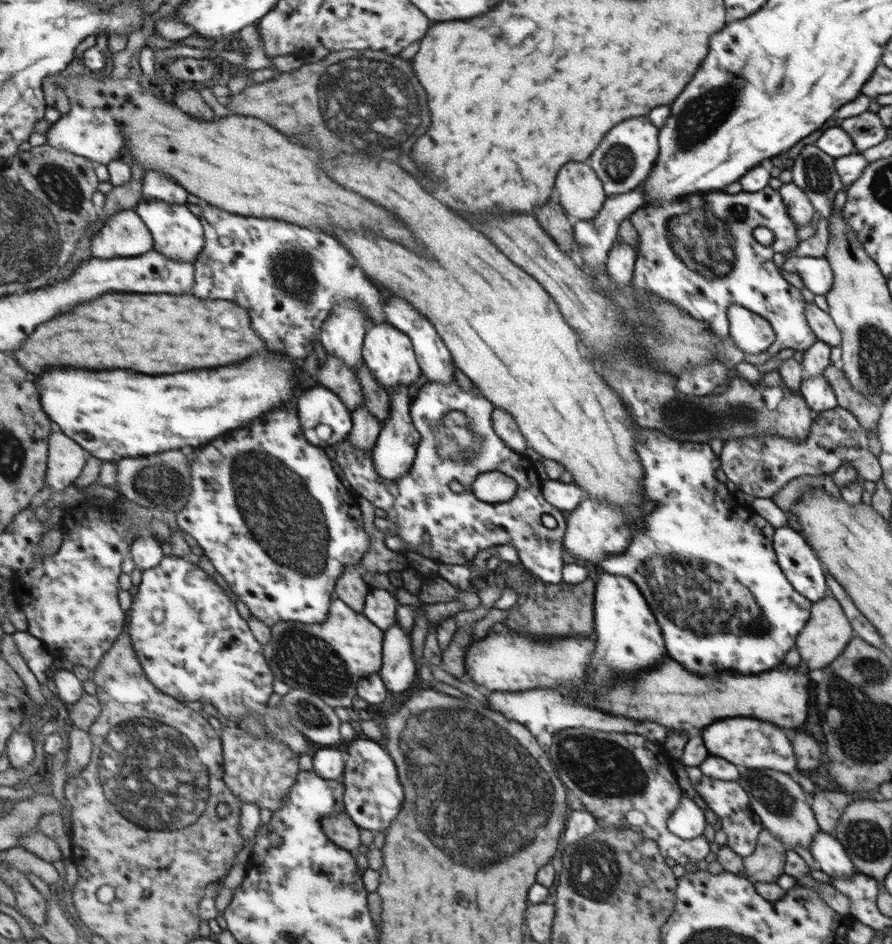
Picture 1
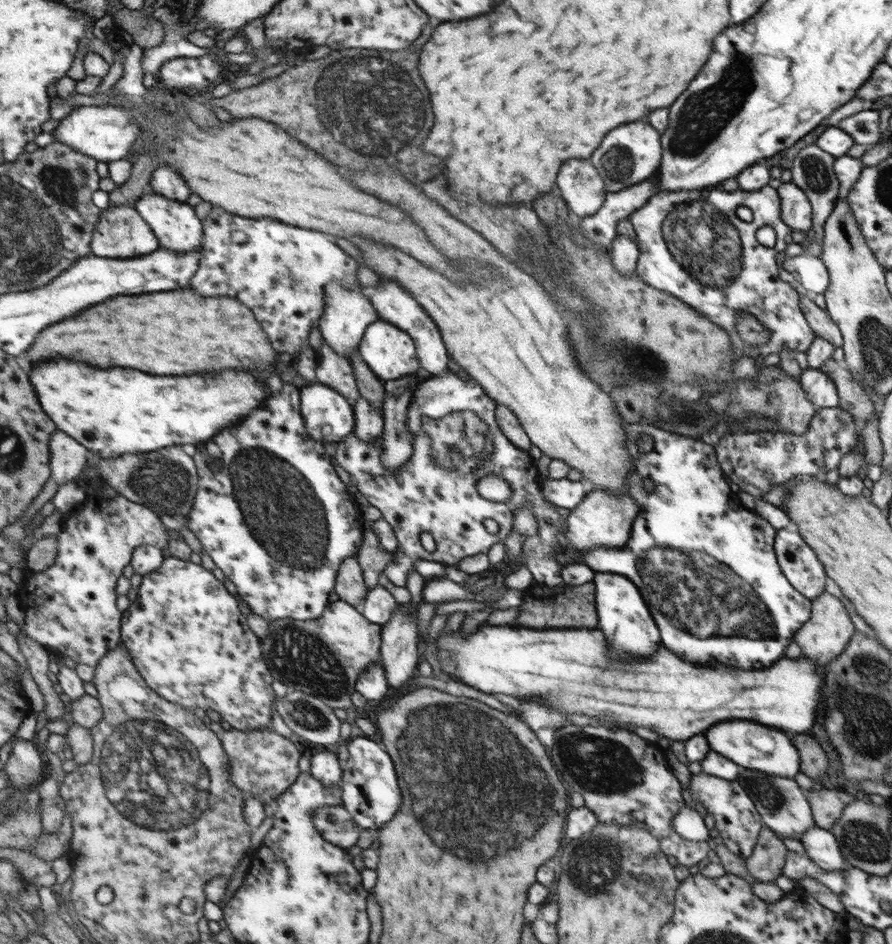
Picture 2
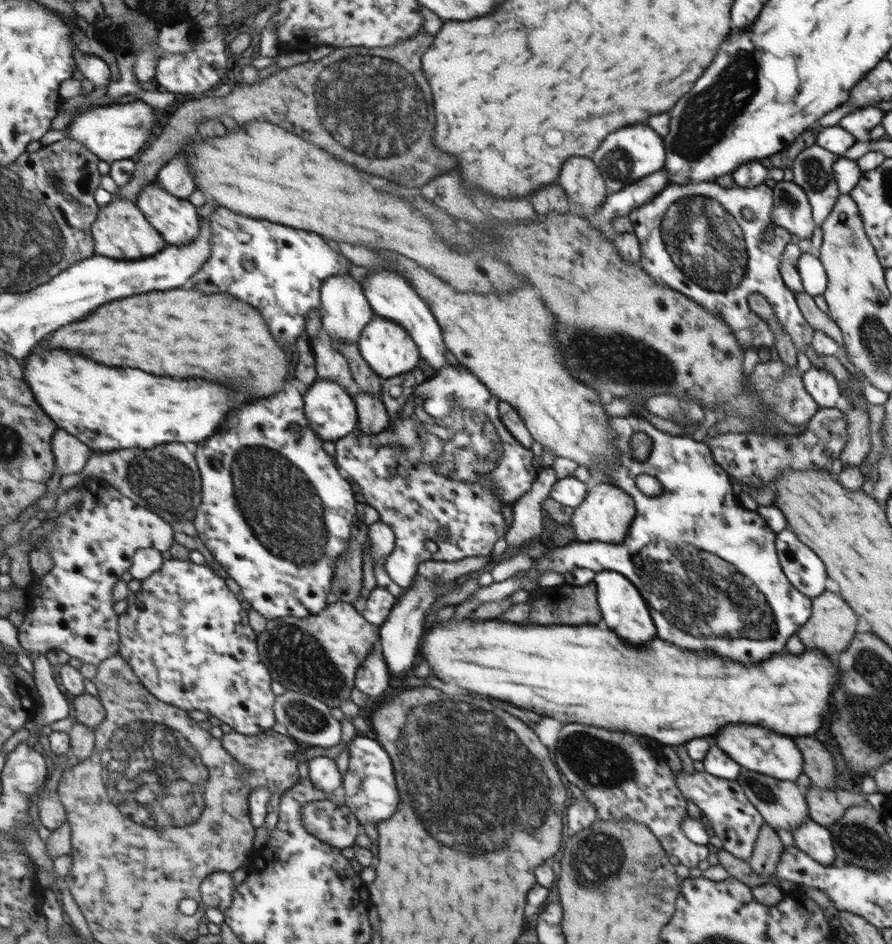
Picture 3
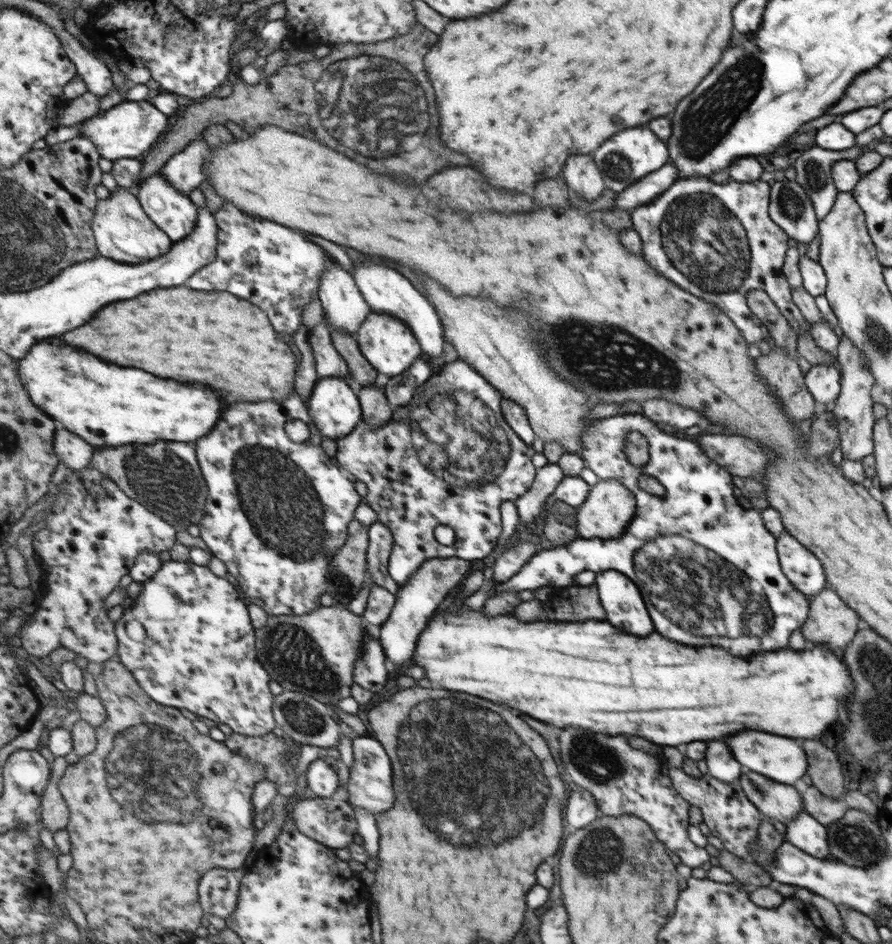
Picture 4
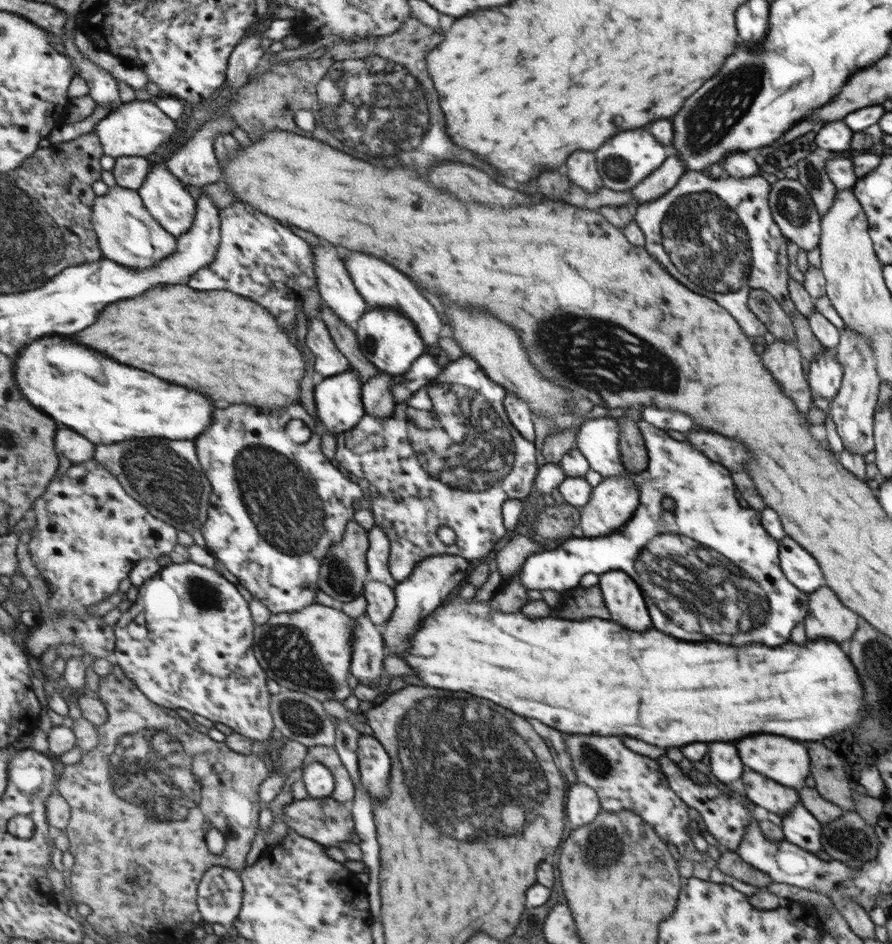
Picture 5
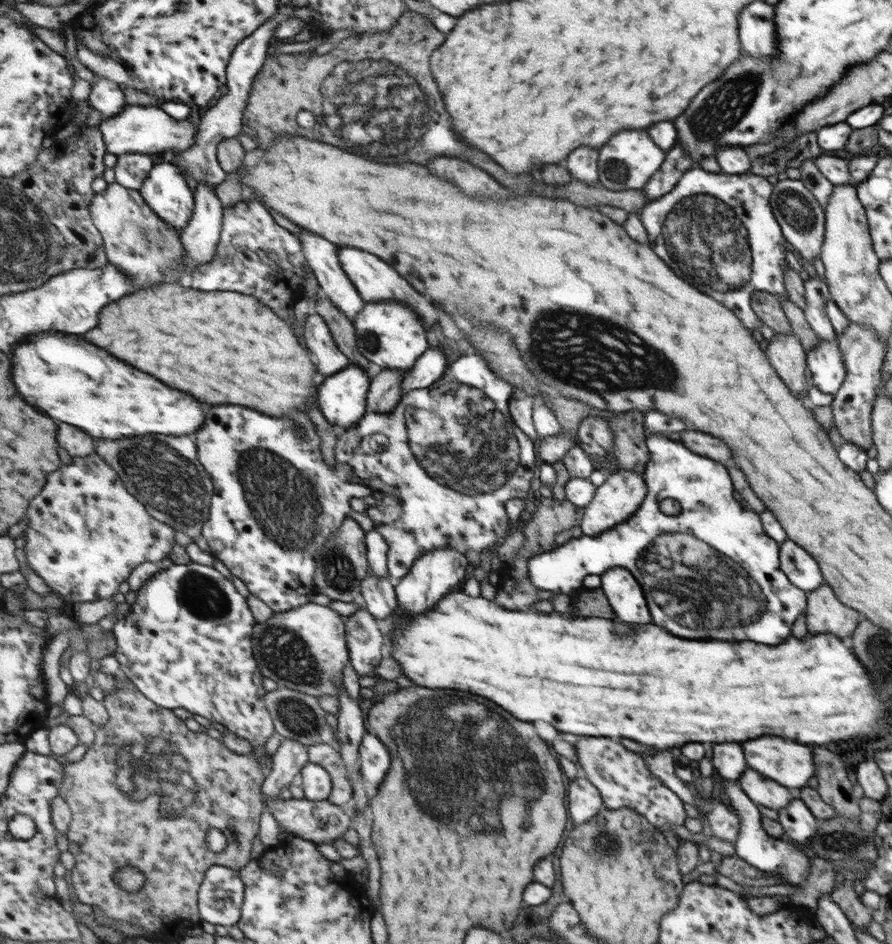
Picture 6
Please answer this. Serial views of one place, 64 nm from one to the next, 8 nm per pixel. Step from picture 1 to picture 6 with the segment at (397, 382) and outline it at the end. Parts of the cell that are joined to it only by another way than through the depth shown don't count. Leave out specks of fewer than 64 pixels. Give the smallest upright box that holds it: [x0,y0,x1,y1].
[355,301,428,371]

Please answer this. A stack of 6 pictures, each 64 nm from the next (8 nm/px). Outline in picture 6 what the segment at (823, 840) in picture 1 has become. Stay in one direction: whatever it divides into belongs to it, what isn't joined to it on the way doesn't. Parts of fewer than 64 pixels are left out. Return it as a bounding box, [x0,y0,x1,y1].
[778,796,818,846]

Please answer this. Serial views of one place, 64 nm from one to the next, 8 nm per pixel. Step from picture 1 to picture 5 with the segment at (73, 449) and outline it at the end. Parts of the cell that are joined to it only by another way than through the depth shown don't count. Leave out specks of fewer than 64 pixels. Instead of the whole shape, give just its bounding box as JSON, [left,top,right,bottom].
[57,423,96,465]

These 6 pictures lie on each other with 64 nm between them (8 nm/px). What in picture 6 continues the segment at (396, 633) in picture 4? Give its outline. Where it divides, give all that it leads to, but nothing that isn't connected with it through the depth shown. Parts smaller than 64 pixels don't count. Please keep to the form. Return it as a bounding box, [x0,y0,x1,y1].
[395,547,469,616]

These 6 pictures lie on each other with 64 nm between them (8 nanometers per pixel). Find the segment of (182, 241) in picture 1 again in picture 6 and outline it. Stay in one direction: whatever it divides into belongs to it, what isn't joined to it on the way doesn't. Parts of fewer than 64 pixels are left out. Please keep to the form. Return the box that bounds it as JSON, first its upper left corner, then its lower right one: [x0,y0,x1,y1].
[141,162,196,232]

